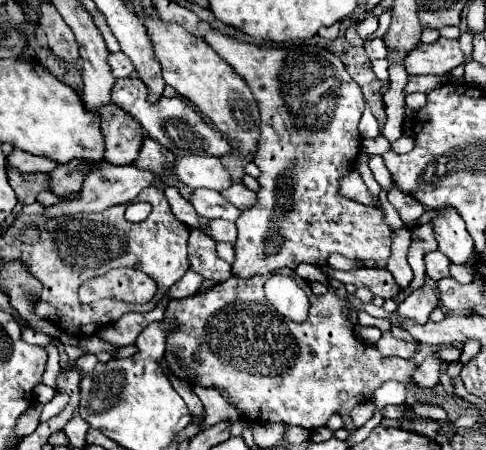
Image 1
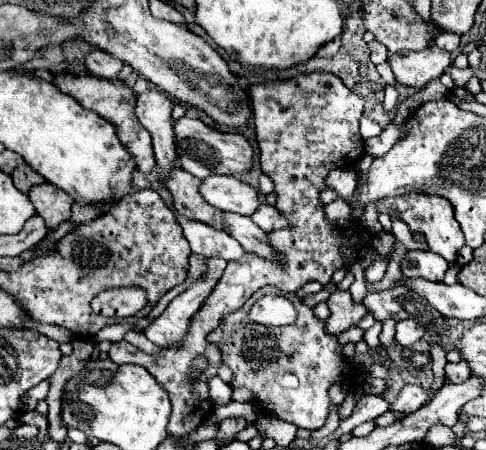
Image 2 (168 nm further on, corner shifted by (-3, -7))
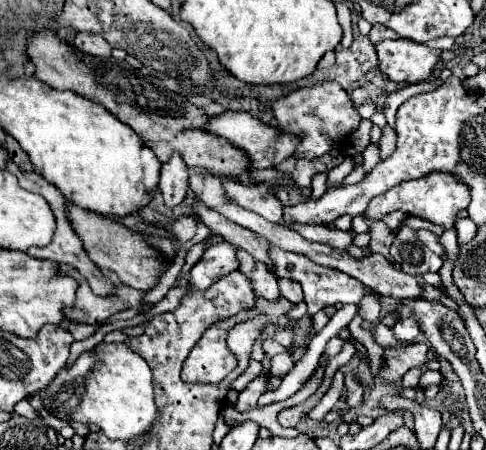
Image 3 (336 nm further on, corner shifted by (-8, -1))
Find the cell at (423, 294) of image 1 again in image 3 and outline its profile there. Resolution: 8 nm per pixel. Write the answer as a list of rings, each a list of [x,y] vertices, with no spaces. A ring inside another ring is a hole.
[[[400,318],[400,320],[394,324],[392,332],[394,332],[394,336],[396,336],[400,342],[414,342],[414,338],[416,338],[418,332],[420,332],[420,328],[418,328],[416,320],[412,320],[412,318]]]

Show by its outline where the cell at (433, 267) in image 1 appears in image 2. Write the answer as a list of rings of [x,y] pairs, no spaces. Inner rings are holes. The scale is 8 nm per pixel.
[[[411,250],[403,262],[403,274],[407,278],[425,278],[433,282],[441,282],[449,264],[439,254],[429,250]]]

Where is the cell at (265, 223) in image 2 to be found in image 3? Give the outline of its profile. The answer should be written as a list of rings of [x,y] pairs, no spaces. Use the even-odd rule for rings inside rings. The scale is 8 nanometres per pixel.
[[[294,224],[292,228],[296,232],[300,232],[310,242],[320,242],[320,244],[336,246],[340,250],[348,250],[348,246],[352,244],[352,234],[336,230],[336,228],[328,228],[328,226],[302,226],[302,224]]]

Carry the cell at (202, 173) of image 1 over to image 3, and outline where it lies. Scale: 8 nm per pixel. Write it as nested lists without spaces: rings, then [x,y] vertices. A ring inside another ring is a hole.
[[[220,178],[224,182],[224,188],[228,192],[228,198],[236,204],[240,204],[242,208],[256,212],[260,216],[264,216],[268,222],[280,222],[282,220],[282,202],[274,196],[268,194],[266,188],[262,186],[242,186],[236,180],[230,178]]]

